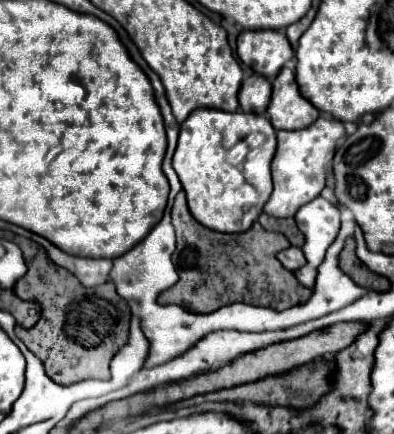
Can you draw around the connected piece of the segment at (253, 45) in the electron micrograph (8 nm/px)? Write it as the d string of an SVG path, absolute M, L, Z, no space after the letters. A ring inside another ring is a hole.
M273 29L243 31L237 39L237 55L251 69L269 81L277 77L281 67L293 59L293 49L285 39L285 33Z

